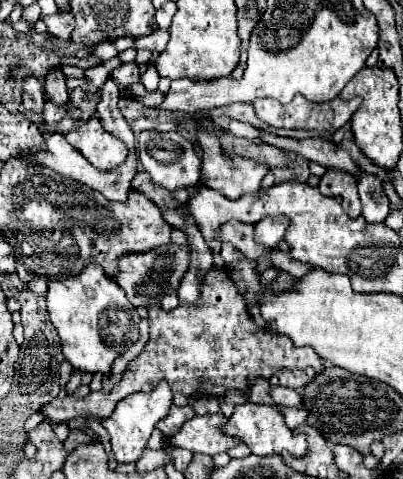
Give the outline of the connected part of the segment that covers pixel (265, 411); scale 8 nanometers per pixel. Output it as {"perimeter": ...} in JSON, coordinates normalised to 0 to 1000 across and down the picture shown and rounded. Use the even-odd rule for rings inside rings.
{"perimeter":[[[628,839],[593,843],[593,848],[583,848],[583,860],[568,873],[568,885],[588,898],[583,910],[618,931],[623,948],[663,952],[663,948],[697,948],[697,944],[712,939],[712,944],[722,944],[732,952],[754,952],[762,944],[764,927],[759,910],[754,906],[732,910],[712,894],[712,885],[702,881],[697,860],[682,848],[643,848],[643,843],[628,843]]]}

